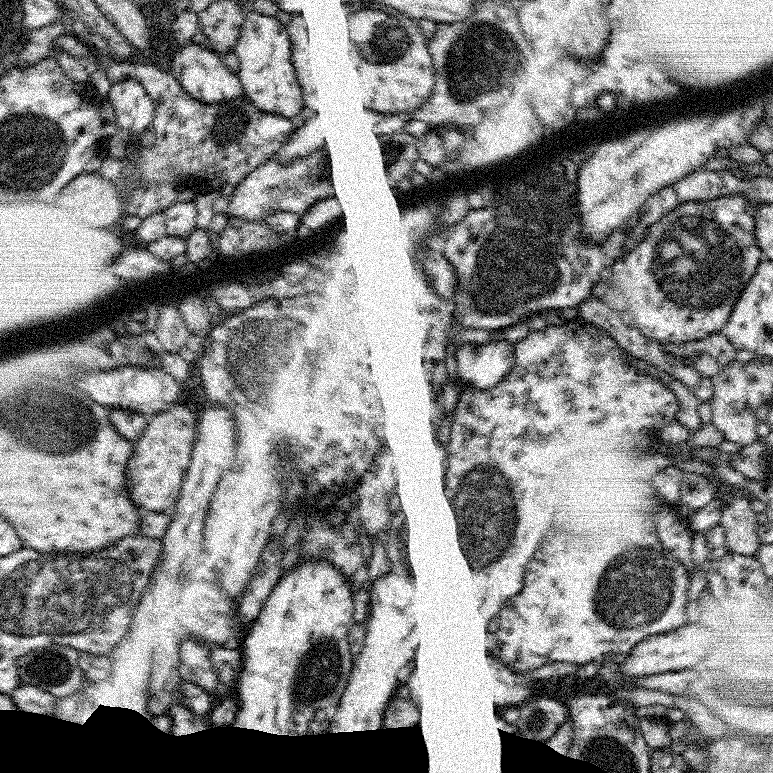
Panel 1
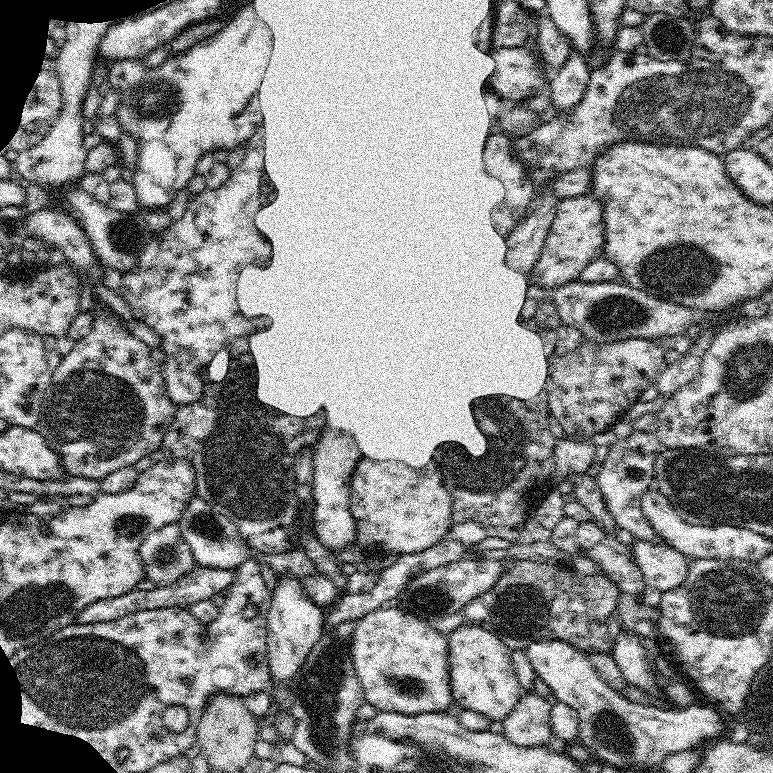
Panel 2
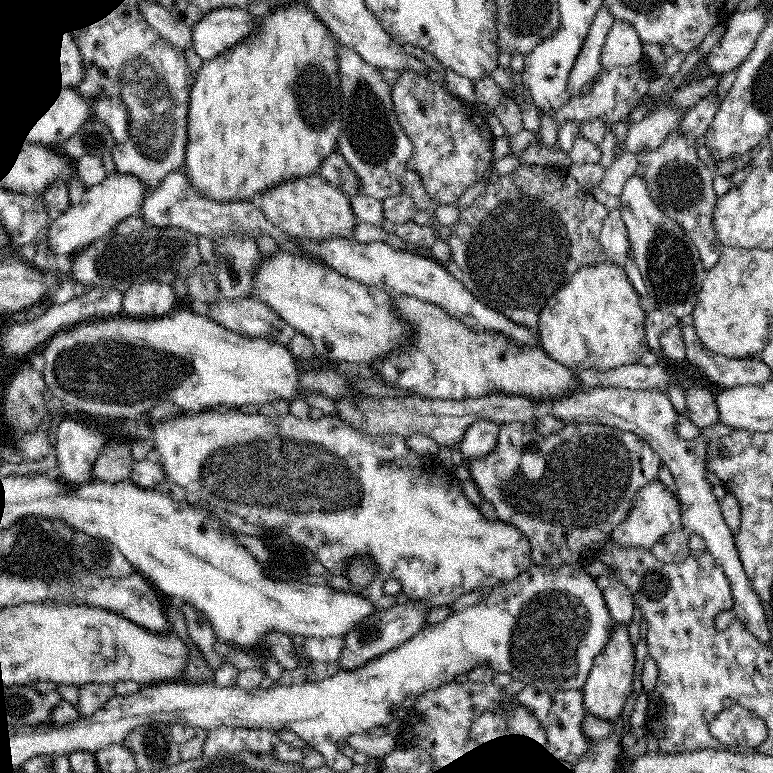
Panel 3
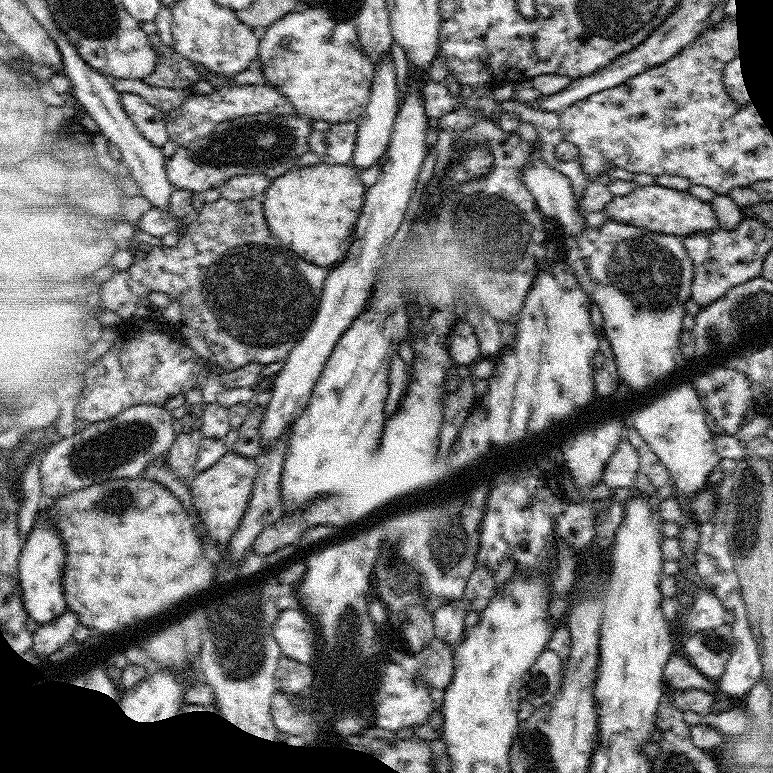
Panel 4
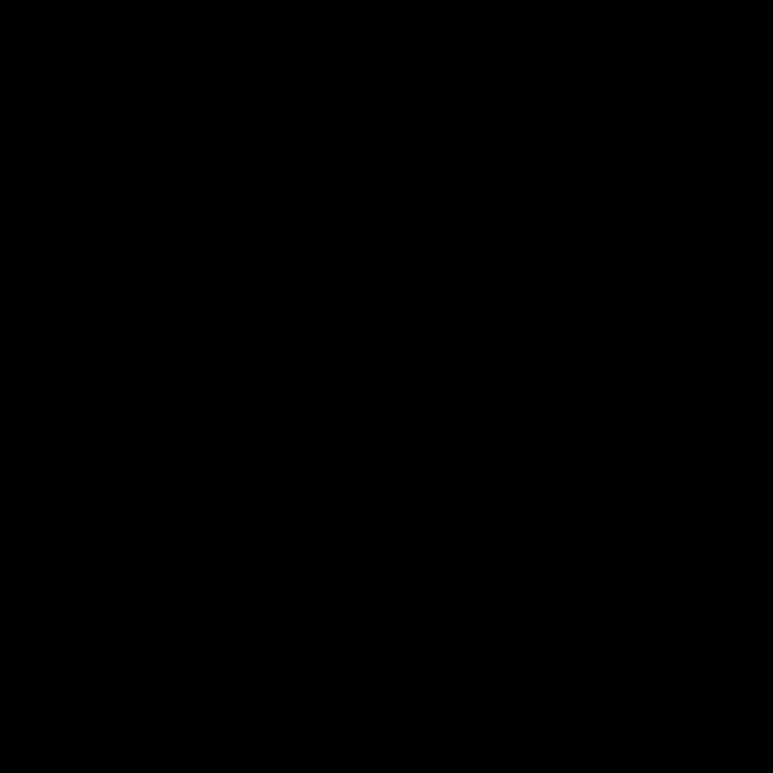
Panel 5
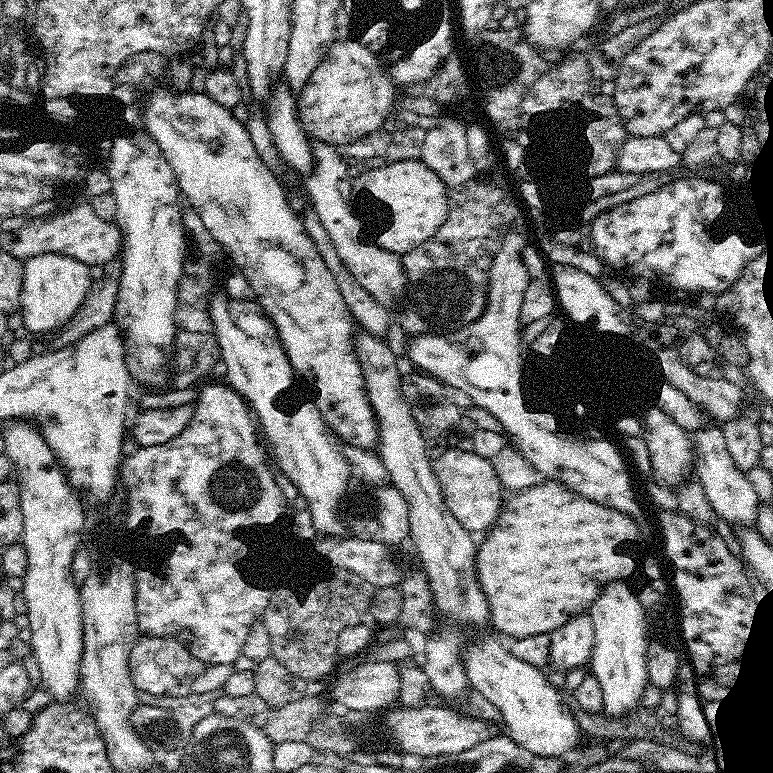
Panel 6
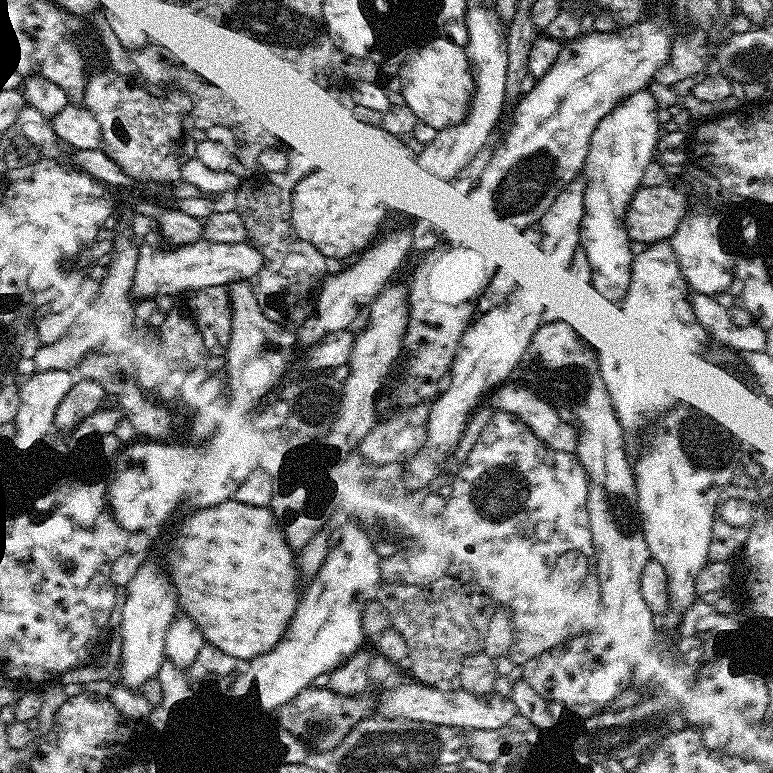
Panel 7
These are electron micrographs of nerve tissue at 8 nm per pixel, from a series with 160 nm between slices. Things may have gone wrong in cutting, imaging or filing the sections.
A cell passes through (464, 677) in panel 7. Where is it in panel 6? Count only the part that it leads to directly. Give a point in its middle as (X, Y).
(273, 683)

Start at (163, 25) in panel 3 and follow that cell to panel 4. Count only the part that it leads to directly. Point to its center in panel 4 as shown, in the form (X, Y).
(49, 639)

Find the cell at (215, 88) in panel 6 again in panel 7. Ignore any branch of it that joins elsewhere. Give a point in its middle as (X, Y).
(545, 52)

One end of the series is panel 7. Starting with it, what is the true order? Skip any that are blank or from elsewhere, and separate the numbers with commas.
7, 6, 4, 3, 2, 1

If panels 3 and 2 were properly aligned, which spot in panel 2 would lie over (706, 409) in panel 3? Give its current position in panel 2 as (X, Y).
(296, 609)

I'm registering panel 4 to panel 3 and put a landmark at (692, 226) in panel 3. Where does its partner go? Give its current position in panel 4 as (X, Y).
(235, 118)

